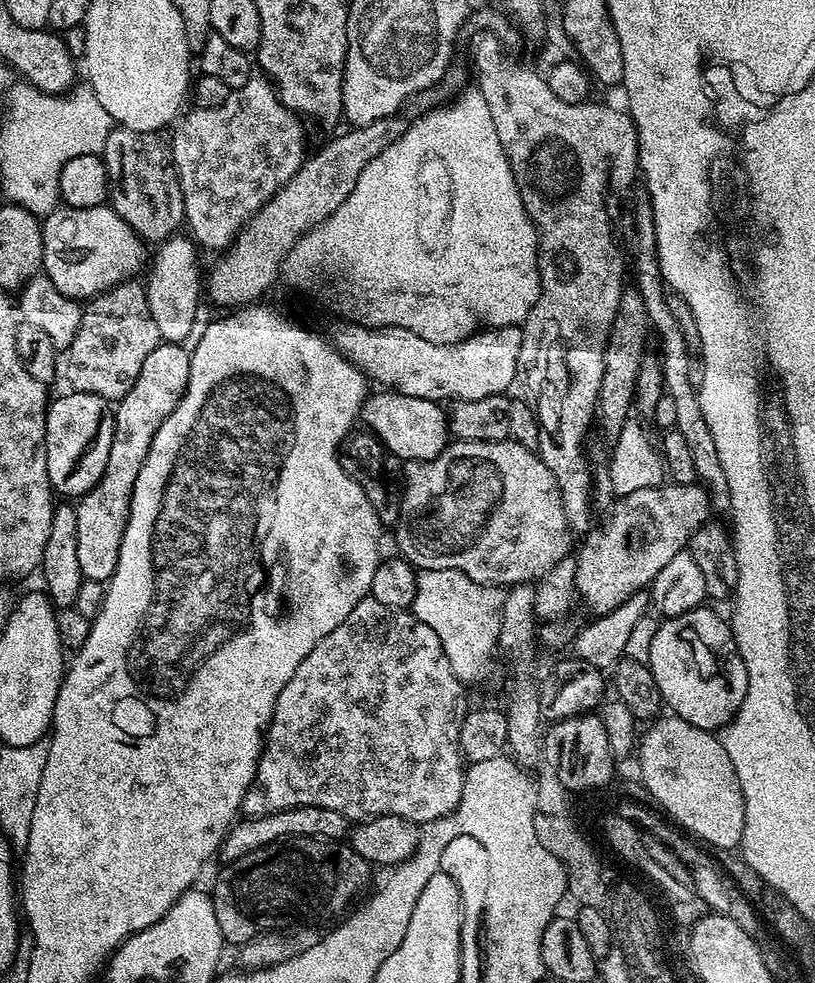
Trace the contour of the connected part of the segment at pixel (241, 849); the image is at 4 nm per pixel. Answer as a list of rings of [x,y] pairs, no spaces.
[[[298,806],[297,808],[287,808],[281,812],[275,812],[269,816],[250,816],[247,818],[237,819],[236,823],[229,828],[224,836],[223,842],[220,844],[218,853],[219,859],[224,859],[225,865],[233,864],[238,858],[246,858],[246,854],[254,854],[254,850],[262,850],[262,846],[270,846],[279,840],[293,840],[295,836],[302,838],[331,840],[340,842],[349,835],[350,821],[342,814],[338,814],[338,810],[326,810],[322,806]]]

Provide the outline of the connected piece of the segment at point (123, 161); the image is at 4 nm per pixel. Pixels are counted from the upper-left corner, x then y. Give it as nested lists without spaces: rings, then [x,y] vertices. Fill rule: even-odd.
[[[121,126],[113,127],[106,138],[102,159],[111,187],[110,206],[145,242],[167,240],[184,224],[184,199],[172,161],[169,141],[159,131],[143,132]]]

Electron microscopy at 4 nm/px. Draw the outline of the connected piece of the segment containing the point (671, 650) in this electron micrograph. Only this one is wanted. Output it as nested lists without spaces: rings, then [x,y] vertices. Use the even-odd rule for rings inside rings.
[[[708,606],[690,610],[681,616],[667,617],[657,627],[649,642],[648,669],[654,674],[654,680],[660,691],[661,701],[668,704],[675,715],[701,727],[702,730],[715,733],[722,730],[738,714],[742,706],[742,698],[746,698],[748,675],[746,666],[736,649],[729,621],[724,620],[716,612],[711,612]]]

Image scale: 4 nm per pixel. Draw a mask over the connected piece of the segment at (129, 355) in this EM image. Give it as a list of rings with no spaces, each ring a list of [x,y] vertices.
[[[136,278],[121,280],[83,305],[76,333],[66,349],[68,380],[72,383],[69,385],[75,391],[98,394],[103,400],[118,402],[138,378],[146,354],[161,342],[147,305],[145,285]]]

